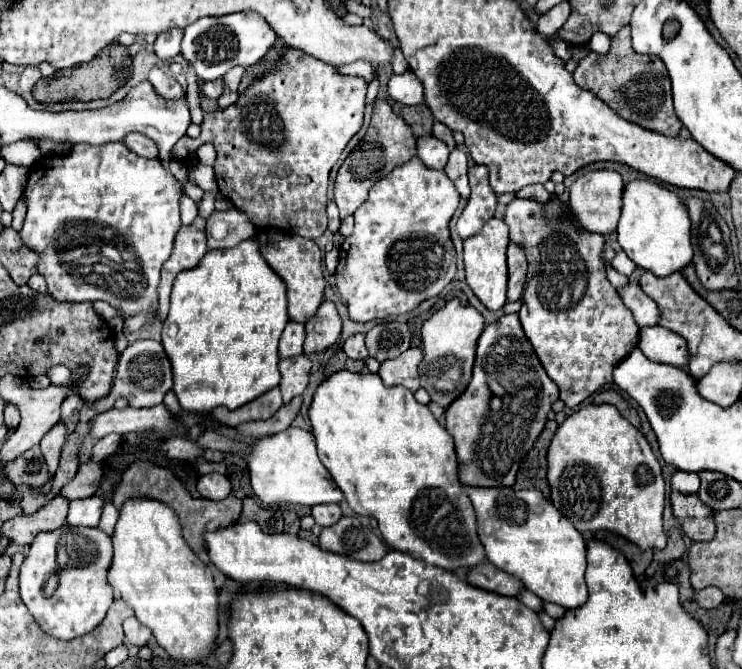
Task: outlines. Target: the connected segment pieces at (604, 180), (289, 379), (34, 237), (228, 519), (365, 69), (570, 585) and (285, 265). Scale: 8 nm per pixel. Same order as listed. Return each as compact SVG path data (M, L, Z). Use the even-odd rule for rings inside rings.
M587 171L571 185L571 209L579 221L579 225L591 233L611 233L617 227L619 213L621 213L621 193L623 181L617 171Z
M305 355L279 361L279 371L281 371L279 389L283 395L283 403L289 403L295 395L301 395L305 391L309 381L309 369L311 361Z
M121 141L99 147L81 143L71 147L67 155L45 157L45 173L37 173L37 169L39 167L31 167L29 181L25 185L23 199L27 205L27 215L19 235L27 249L39 255L37 271L45 277L47 291L55 299L65 301L107 301L115 309L121 309L127 317L145 313L145 323L155 325L159 321L159 271L165 259L171 255L175 233L181 227L177 203L181 195L181 183L161 167L159 159L143 159L131 153ZM89 221L119 231L119 235L123 235L123 239L135 247L139 267L147 283L133 301L129 297L115 295L107 289L85 283L83 277L71 275L63 267L57 251L61 233L67 229L67 225L74 225L69 248L84 246L89 239L86 232Z
M137 461L137 463L133 463L133 465L129 465L129 467L125 469L125 473L123 473L123 477L121 477L121 481L119 481L119 485L117 485L115 491L113 491L111 501L113 501L117 507L121 507L125 499L135 497L135 495L151 497L151 499L157 499L157 501L167 503L167 505L177 513L177 517L179 517L179 521L181 521L181 525L183 525L183 533L185 533L187 543L189 543L191 549L193 549L197 555L201 555L201 557L207 555L207 545L205 545L203 535L205 535L207 531L225 529L225 527L235 525L235 523L239 521L239 515L241 515L241 499L231 497L231 495L225 497L225 499L221 499L221 501L211 501L211 499L203 499L203 497L193 499L191 495L185 493L185 487L181 485L181 481L179 481L169 469L157 467L157 465L149 463L149 461Z
M357 61L357 63L349 63L349 65L339 65L337 67L341 73L345 75L357 75L357 77L363 77L367 83L377 75L375 69L367 63L367 61Z
M463 485L463 491L469 495L475 515L477 515L477 531L479 539L485 549L485 559L493 563L497 569L507 571L509 575L517 577L525 589L533 591L539 599L557 603L565 609L575 609L579 603L587 599L587 585L583 579L585 573L585 539L583 535L571 527L571 523L549 503L541 491L527 489L527 491L515 491L511 487L467 487Z
M287 235L279 243L265 243L261 247L265 261L271 269L285 281L287 285L287 303L289 303L289 319L297 323L307 323L319 305L323 303L325 291L325 277L323 277L323 263L321 263L321 249L311 239L303 239L297 235Z

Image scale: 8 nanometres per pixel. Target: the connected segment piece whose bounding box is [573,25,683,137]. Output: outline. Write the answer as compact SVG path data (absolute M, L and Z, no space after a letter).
M623 27L611 39L611 49L605 55L589 53L585 59L579 61L575 73L575 83L591 93L595 93L603 103L617 111L623 119L641 125L649 131L663 133L667 137L677 137L679 129L683 127L681 121L675 117L673 101L671 101L671 81L667 69L659 57L639 55L631 47L631 27Z

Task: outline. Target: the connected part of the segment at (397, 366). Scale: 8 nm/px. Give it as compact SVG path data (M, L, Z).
M411 347L403 355L399 355L395 359L389 359L387 363L381 363L379 377L383 379L383 383L387 387L403 385L409 391L417 391L419 389L417 367L419 367L421 359L423 359L421 347Z

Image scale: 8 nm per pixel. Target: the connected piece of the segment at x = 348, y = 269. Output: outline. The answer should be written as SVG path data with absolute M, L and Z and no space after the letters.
M419 157L395 167L385 179L371 187L367 201L355 211L355 231L341 243L337 265L337 289L355 321L385 319L415 309L429 297L439 295L455 277L455 247L449 235L449 221L459 205L459 193L445 171L429 169Z

